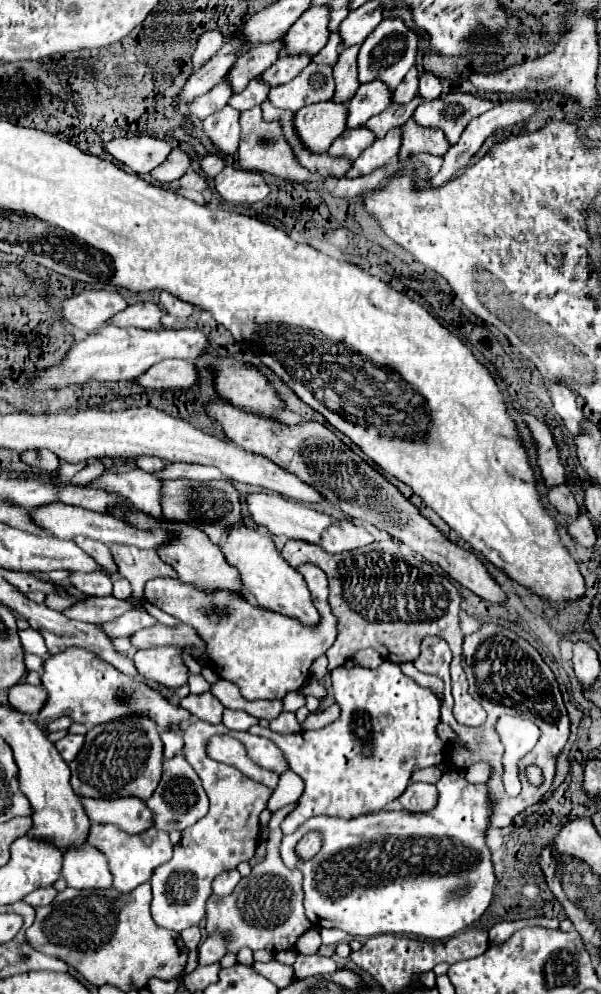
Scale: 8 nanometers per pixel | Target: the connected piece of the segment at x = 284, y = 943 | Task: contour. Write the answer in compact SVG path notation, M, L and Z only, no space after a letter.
M290 804L282 810L278 810L270 824L268 824L268 840L266 840L266 858L258 862L250 876L242 878L238 882L238 888L230 896L216 896L212 894L206 902L206 932L208 934L224 934L226 950L228 954L238 954L240 948L250 948L250 950L270 950L270 952L280 952L280 950L292 950L296 944L296 932L306 932L312 924L304 914L302 906L302 880L300 872L292 872L284 866L280 858L280 822L286 818L286 814L294 808L296 804Z

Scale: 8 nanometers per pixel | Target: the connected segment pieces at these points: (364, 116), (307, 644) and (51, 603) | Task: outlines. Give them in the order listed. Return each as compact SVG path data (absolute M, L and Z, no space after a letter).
M362 84L354 98L348 102L348 118L346 126L348 128L362 128L372 116L380 114L386 110L392 100L392 92L384 88L384 84Z
M300 564L296 568L312 594L320 622L312 628L300 624L298 618L282 616L262 606L250 604L236 592L218 590L204 592L192 584L174 578L152 578L144 586L144 596L152 606L168 610L170 616L196 628L206 644L208 660L220 678L234 682L246 700L282 700L288 692L298 690L308 678L310 664L322 656L336 638L336 618L328 608L328 578L324 570L314 564Z
M48 594L48 596L46 596L46 600L44 600L44 604L46 604L48 608L58 610L58 612L62 612L62 608L70 606L72 602L74 602L72 598L68 598L68 596L58 596L58 594Z

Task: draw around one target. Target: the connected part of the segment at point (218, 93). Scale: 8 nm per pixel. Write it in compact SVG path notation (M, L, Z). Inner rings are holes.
M220 82L216 84L216 88L212 88L212 92L196 98L192 104L190 104L190 116L194 120L204 120L206 116L218 112L220 108L224 108L228 104L232 96L232 90L228 88L226 82Z

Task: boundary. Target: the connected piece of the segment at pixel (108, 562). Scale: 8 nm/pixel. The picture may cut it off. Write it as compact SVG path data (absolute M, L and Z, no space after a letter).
M74 540L76 544L80 544L80 548L84 548L100 566L102 566L102 570L106 572L106 574L116 574L118 572L118 568L116 568L116 564L114 564L114 558L112 558L112 554L110 554L110 548L106 546L106 544L98 544L96 540Z

